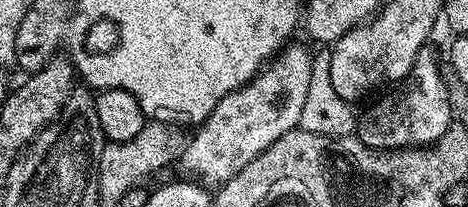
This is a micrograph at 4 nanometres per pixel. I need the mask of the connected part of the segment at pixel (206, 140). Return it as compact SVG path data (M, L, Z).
M297 43L286 44L253 79L226 94L209 117L196 125L194 132L197 133L189 136L189 145L179 161L179 168L186 172L186 177L205 186L223 185L235 178L247 162L255 162L267 146L279 142L283 134L300 125L315 56Z

